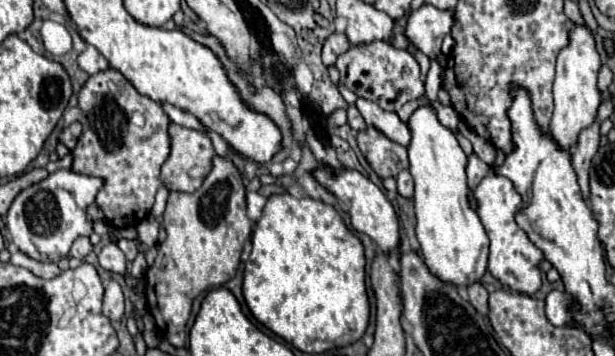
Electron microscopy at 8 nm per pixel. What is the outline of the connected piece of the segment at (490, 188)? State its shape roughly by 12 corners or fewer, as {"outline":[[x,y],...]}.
{"outline":[[490,173],[474,189],[490,239],[488,271],[534,295],[544,253],[516,225],[512,181]]}

